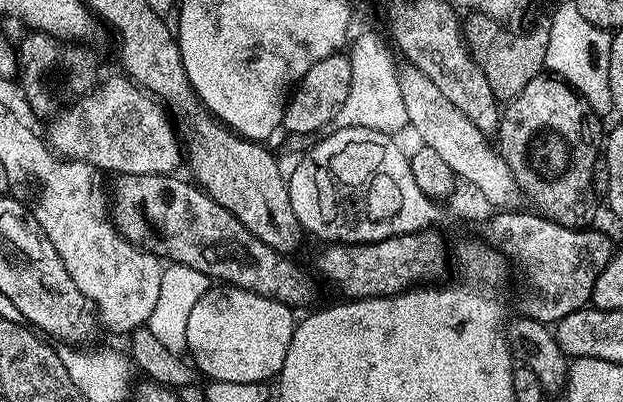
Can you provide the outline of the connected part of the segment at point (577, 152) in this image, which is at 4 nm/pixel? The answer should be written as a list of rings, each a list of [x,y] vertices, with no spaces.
[[[557,76],[533,78],[514,98],[509,99],[496,131],[506,170],[516,176],[523,191],[543,206],[545,213],[561,226],[586,228],[594,218],[596,195],[592,188],[592,172],[600,162],[600,143],[604,138],[604,126],[592,107]]]

